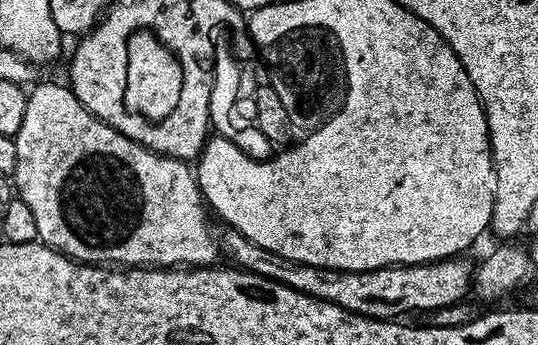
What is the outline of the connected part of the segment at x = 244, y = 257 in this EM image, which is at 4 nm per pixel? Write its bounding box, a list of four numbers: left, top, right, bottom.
[218,227,474,320]

